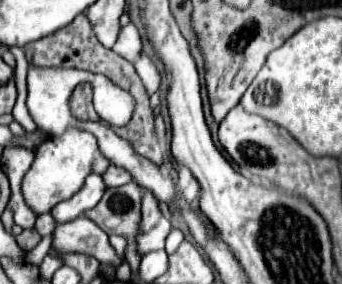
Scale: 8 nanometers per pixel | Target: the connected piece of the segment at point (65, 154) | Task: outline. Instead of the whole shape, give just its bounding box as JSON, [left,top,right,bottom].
[22,129,96,215]

